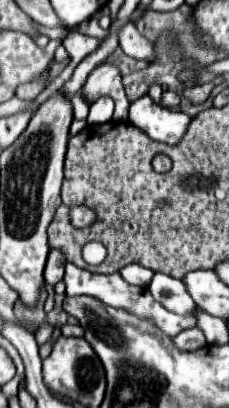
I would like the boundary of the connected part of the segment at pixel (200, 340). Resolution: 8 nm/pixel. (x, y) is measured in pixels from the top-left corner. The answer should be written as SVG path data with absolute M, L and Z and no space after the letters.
M190 328L190 330L184 330L178 336L174 336L174 344L180 350L198 350L198 348L206 346L206 338L200 328Z

